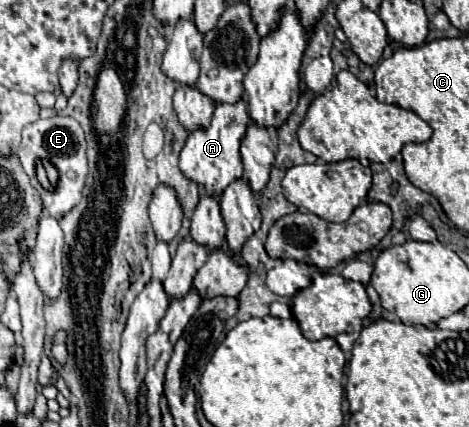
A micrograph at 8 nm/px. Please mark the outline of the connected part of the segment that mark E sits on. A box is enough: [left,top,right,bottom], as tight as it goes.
[17,116,87,220]

